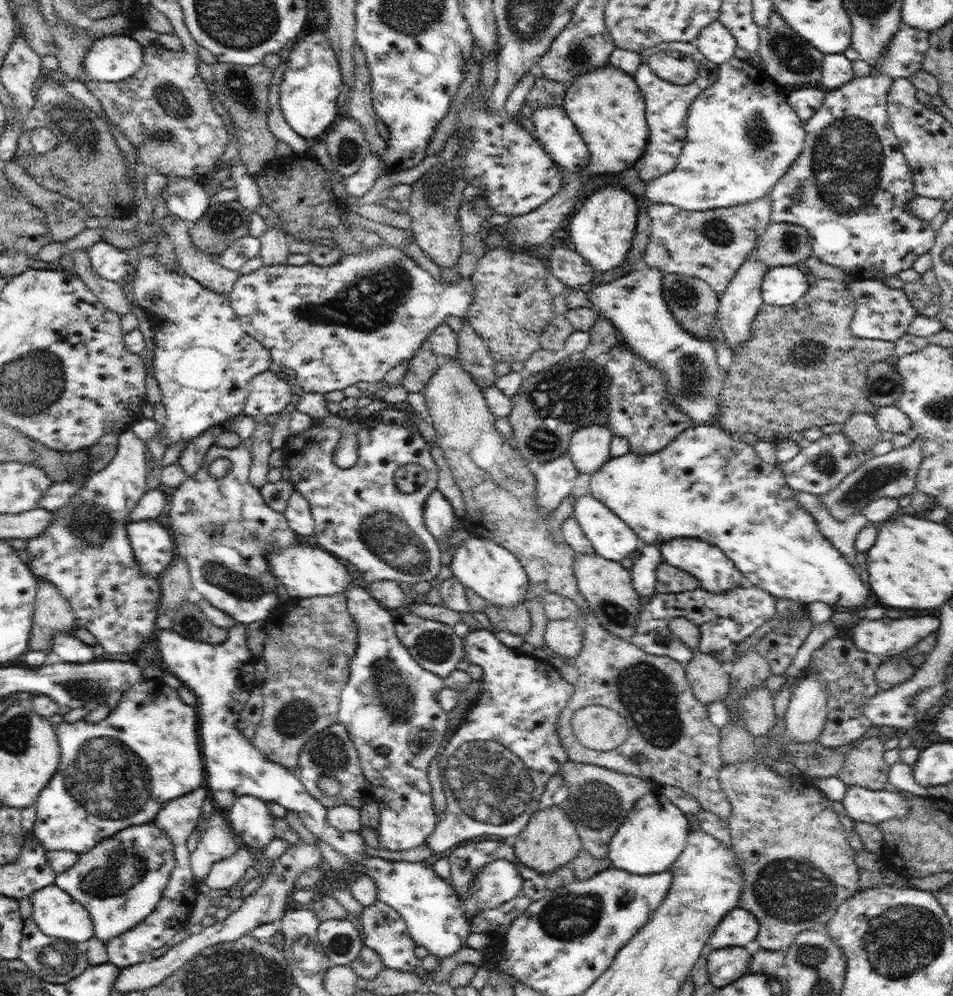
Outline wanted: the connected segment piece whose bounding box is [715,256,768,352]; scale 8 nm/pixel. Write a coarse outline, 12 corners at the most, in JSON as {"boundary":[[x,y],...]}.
{"boundary":[[748,256],[719,294],[715,322],[733,352],[750,338],[768,269]]}

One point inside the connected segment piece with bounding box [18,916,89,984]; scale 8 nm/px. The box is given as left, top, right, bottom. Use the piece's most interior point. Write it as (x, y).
(56, 960)

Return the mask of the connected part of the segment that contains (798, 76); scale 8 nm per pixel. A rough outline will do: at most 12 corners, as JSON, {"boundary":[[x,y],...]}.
{"boundary":[[777,12],[760,29],[758,54],[779,85],[822,78],[825,54]]}

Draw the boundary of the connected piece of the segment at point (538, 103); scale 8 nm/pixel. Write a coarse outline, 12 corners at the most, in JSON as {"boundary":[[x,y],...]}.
{"boundary":[[538,63],[525,104],[562,107],[566,84],[548,79]]}

